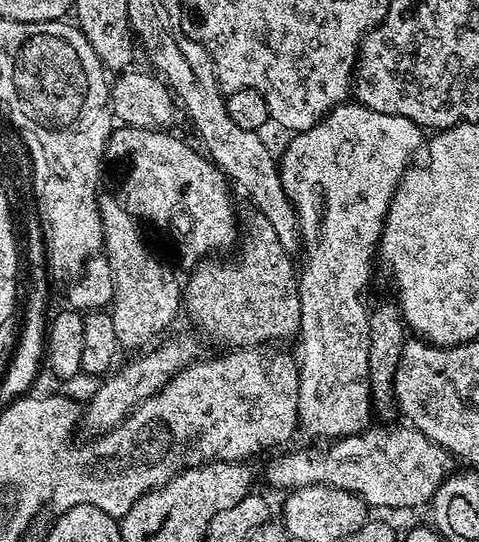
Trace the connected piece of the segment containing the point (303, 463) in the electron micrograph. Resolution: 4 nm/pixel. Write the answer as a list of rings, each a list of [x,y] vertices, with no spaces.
[[[375,425],[353,436],[336,438],[328,444],[328,449],[309,447],[279,455],[268,463],[265,477],[269,484],[282,491],[311,485],[335,486],[357,494],[374,508],[424,506],[452,470],[453,459],[419,429],[400,426]]]

